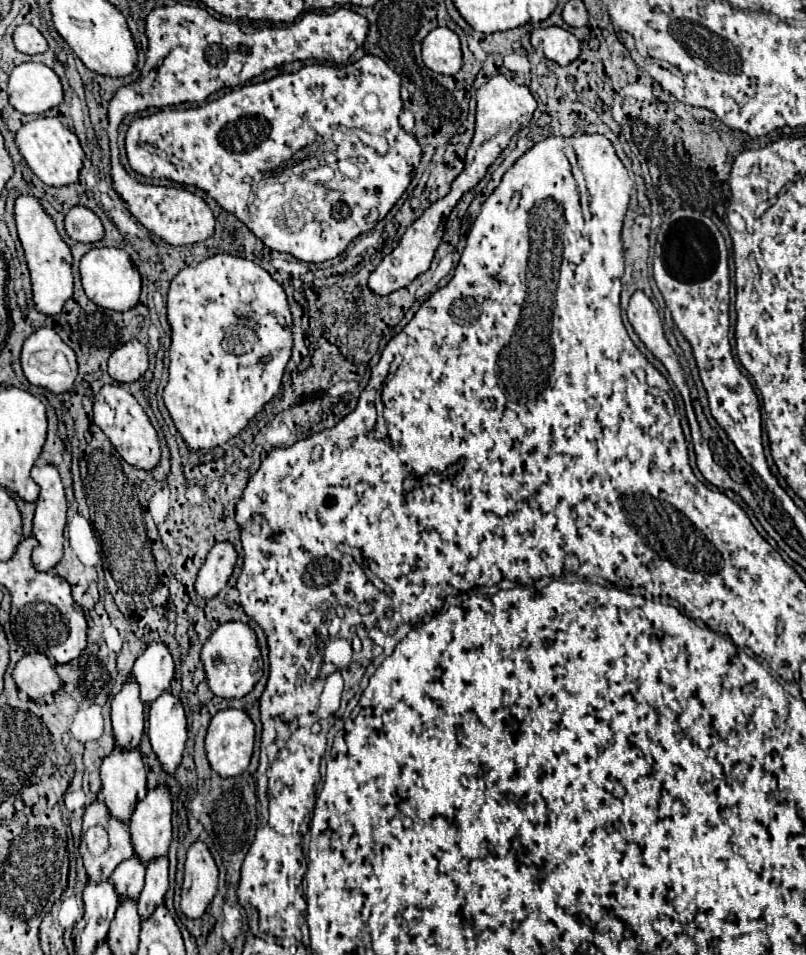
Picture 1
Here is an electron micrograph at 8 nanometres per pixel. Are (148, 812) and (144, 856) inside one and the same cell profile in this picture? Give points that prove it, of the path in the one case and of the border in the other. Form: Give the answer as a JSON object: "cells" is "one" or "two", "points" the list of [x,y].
{"cells":"one","points":[[152,834]]}

